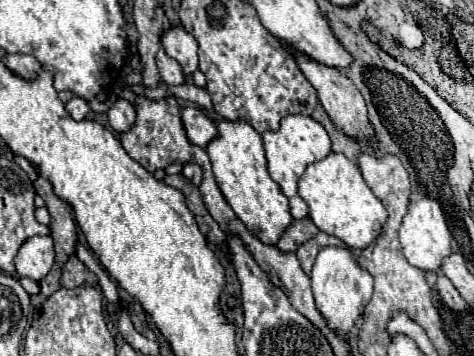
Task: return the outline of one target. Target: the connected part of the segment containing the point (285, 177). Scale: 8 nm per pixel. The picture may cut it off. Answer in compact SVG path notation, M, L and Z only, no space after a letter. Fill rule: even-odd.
M285 115L281 119L281 127L277 131L265 131L263 133L265 153L269 161L269 175L271 179L281 187L283 195L289 199L291 215L295 219L303 219L309 215L309 209L305 201L297 195L297 181L303 175L305 167L313 161L319 161L331 153L331 139L321 123L311 119L309 115Z

